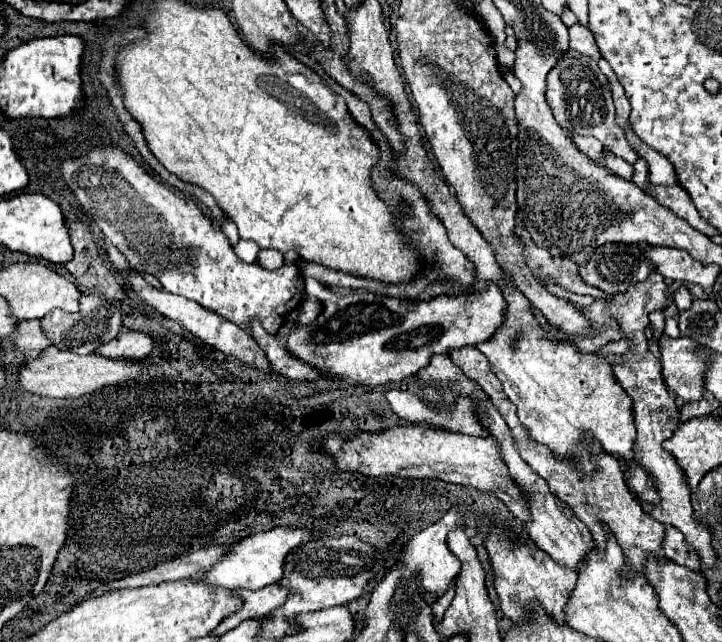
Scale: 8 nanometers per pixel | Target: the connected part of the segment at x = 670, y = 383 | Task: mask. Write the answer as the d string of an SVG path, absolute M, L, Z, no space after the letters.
M659 337L661 373L667 389L679 399L699 401L703 397L703 359L697 355L697 343L687 337Z

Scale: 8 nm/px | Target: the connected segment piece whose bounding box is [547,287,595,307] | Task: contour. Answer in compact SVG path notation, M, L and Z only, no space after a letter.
M547 287L551 293L555 293L557 297L561 297L561 299L567 299L567 301L571 301L571 303L577 303L577 305L581 305L581 307L587 307L587 305L591 305L595 299L593 297L587 297L587 295L575 295L575 293L571 293L571 291L559 291L559 287Z

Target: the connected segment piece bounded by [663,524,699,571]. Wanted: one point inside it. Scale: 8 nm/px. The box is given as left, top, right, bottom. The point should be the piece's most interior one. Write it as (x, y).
(676, 549)

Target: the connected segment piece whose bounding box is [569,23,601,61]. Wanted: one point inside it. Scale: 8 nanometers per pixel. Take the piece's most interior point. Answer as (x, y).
(581, 39)

